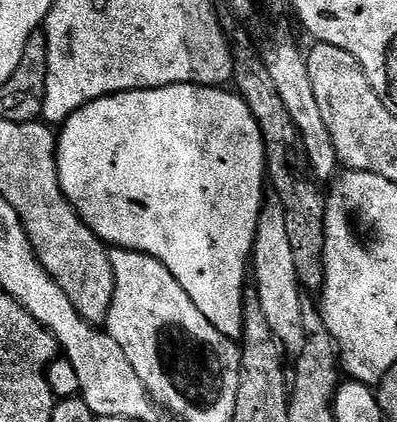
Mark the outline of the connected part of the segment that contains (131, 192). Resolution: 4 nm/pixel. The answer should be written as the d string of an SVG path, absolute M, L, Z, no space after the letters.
M175 84L161 88L146 90L130 90L119 92L113 96L103 96L86 106L82 106L70 118L59 125L56 137L56 165L58 178L66 198L80 215L85 229L93 232L99 240L112 248L125 248L131 252L145 252L150 258L162 262L174 278L178 278L178 286L190 294L190 302L202 310L202 314L224 337L239 341L244 334L244 289L250 276L252 247L258 230L258 218L266 199L266 177L268 174L268 158L266 146L262 138L262 130L250 114L250 106L235 91L227 87L207 88L201 84Z

